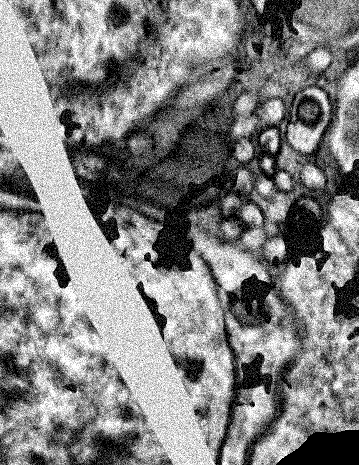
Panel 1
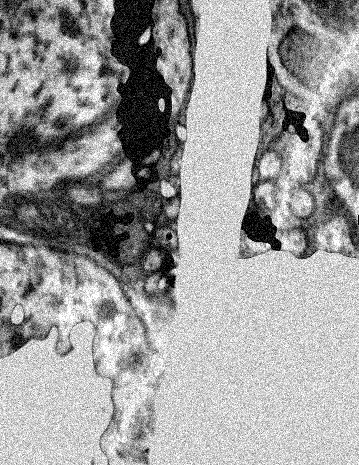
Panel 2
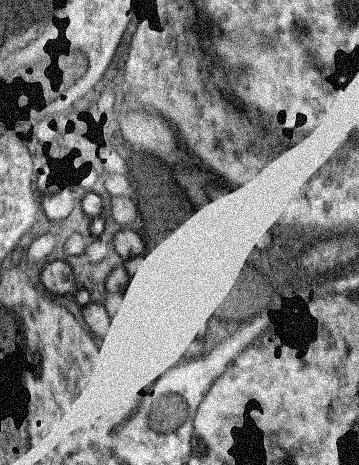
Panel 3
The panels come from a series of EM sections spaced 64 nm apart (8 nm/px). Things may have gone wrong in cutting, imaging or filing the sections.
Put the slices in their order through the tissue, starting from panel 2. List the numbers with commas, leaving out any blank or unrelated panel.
2, 1, 3

